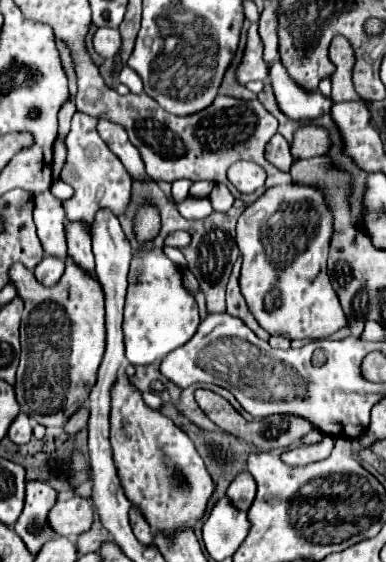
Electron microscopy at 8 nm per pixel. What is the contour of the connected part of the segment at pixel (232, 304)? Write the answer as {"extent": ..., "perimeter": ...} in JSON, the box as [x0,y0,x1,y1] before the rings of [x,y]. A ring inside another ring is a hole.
{"extent":[227,294,269,340],"perimeter":[[[227,294],[227,314],[241,318],[241,320],[243,320],[243,322],[245,322],[245,324],[247,324],[259,338],[269,340],[269,334],[257,324],[257,320],[253,318],[253,314],[249,312],[243,294]]]}

